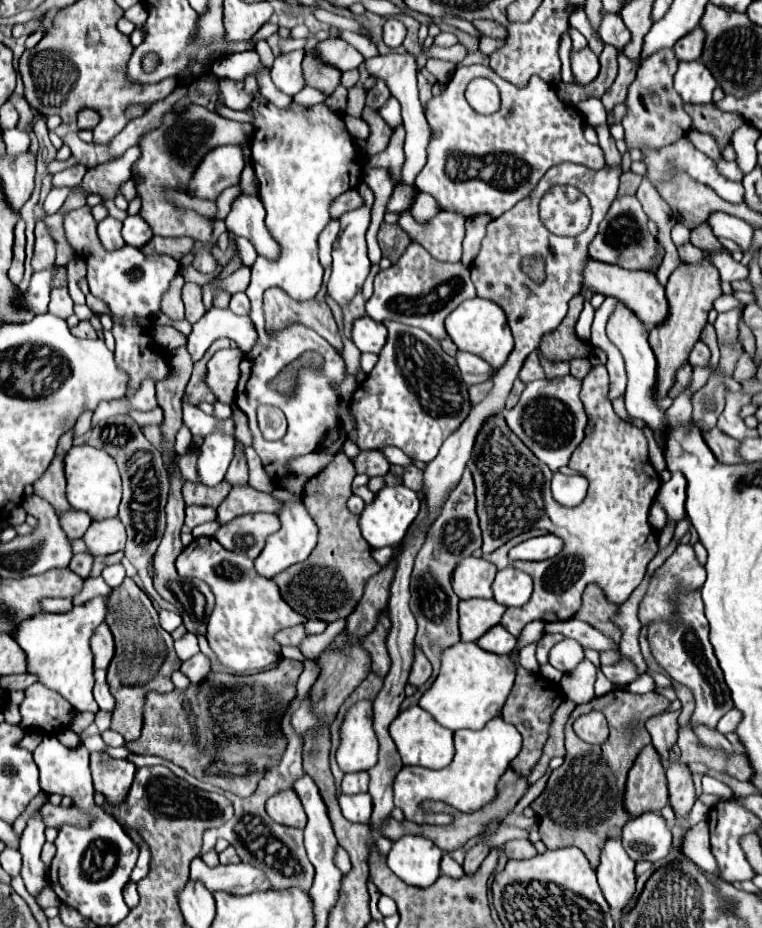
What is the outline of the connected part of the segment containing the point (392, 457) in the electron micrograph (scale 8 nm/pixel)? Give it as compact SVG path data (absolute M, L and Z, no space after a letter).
M384 448L382 452L384 452L384 456L386 456L392 464L400 464L400 466L410 466L410 464L412 464L412 460L410 460L408 456L404 456L402 450L398 450L398 448Z

